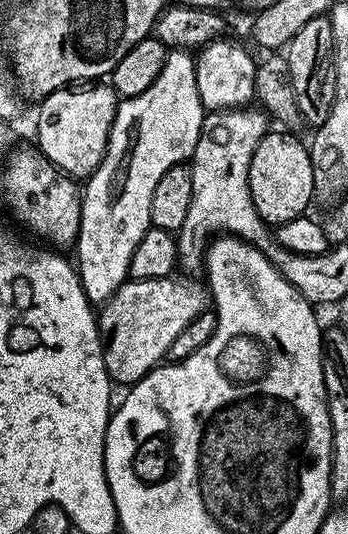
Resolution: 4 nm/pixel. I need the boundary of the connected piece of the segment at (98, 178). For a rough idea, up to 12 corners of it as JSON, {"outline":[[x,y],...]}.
{"outline":[[190,50],[119,103],[81,190],[79,283],[110,300],[161,176],[197,148]]}

